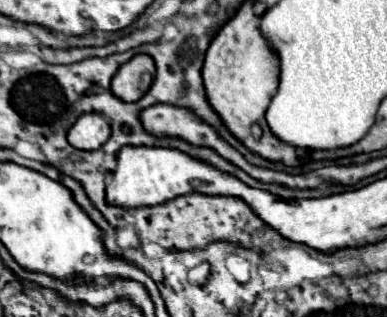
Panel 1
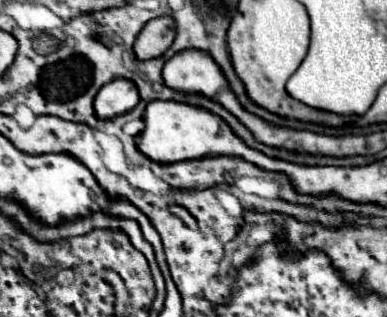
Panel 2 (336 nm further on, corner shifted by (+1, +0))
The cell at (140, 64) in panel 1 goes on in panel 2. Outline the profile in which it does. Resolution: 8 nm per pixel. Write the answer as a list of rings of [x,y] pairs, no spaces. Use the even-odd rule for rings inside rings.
[[[160,16],[150,20],[134,42],[134,52],[140,60],[162,56],[176,36],[176,24],[172,16]]]

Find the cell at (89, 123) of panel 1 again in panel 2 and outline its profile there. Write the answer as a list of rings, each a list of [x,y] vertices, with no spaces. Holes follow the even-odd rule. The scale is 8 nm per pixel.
[[[126,78],[108,82],[96,96],[94,108],[98,118],[114,118],[130,112],[138,104],[138,88]]]

